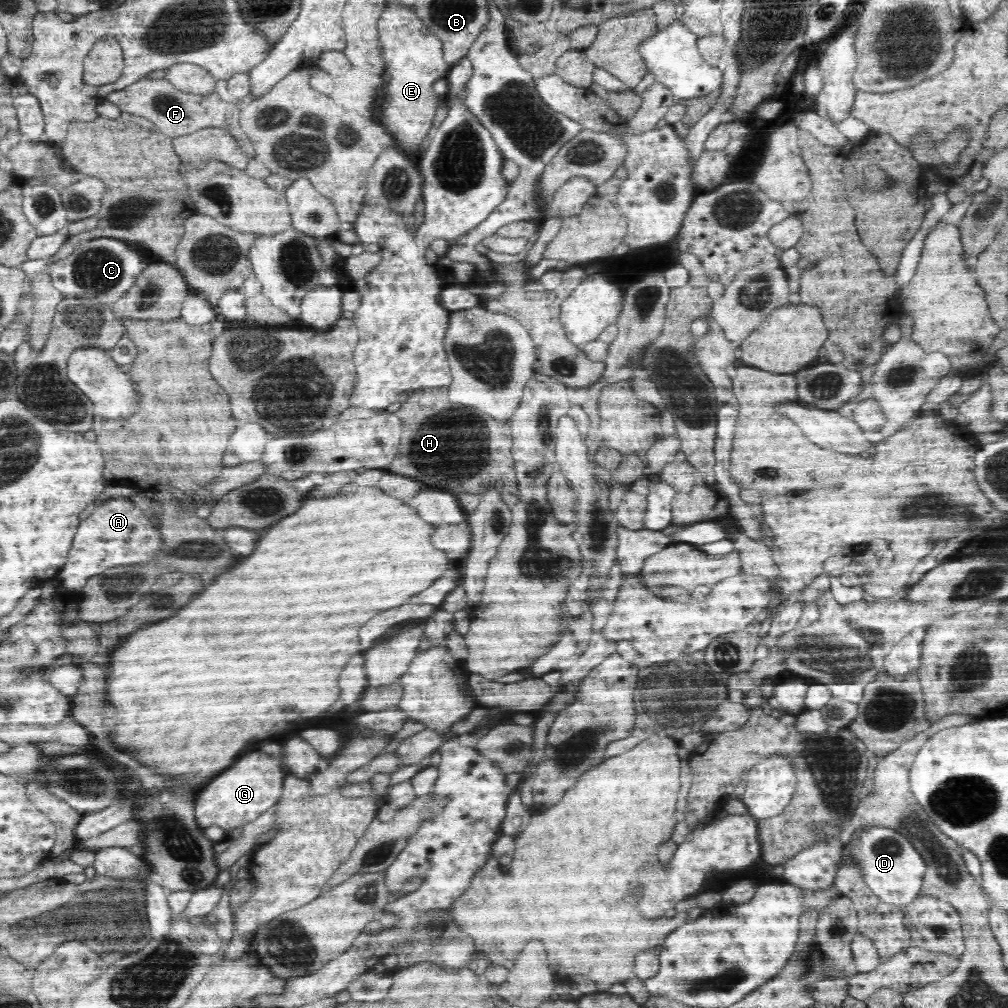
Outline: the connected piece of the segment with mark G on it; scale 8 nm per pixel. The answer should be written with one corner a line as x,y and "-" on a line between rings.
252,752
236,760
236,764
220,774
212,784
208,784
198,800
196,800
196,820
200,826
218,826
226,832
234,830
252,822
258,818
258,814
266,812
270,806
274,806
282,794
282,782
284,772
280,770
278,760
274,760
268,754

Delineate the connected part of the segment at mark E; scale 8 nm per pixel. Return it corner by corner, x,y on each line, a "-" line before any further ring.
388,4
378,19
378,34
382,44
385,69
390,74
386,100
380,106
382,124
396,140
396,147
404,153
422,153
422,142
428,134
436,108
445,96
434,91
432,85
436,80
445,78
450,66
444,60
442,41
436,36
412,9
398,4

